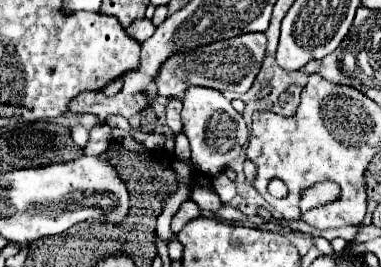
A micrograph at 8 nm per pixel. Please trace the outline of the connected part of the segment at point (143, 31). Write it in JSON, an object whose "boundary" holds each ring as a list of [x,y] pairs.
{"boundary":[[[148,18],[134,20],[134,22],[126,28],[126,32],[128,32],[134,40],[138,40],[138,42],[148,40],[148,38],[154,34],[154,30],[156,30],[156,26],[154,26],[154,24],[152,24],[152,20],[148,20]]]}

